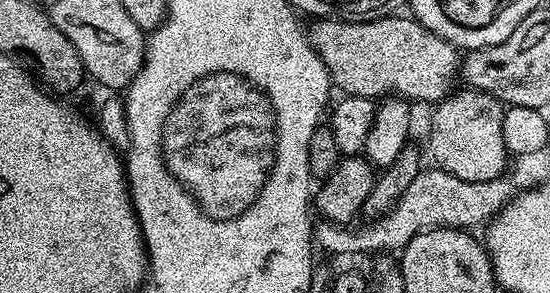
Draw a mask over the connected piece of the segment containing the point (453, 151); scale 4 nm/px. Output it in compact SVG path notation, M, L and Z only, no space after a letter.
M473 88L454 91L436 105L429 120L429 148L436 167L464 181L498 179L504 172L509 153L503 140L506 109L491 94Z

